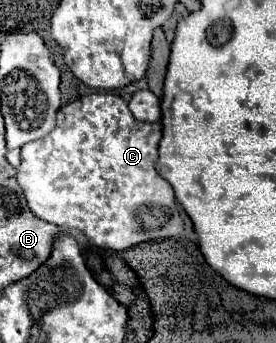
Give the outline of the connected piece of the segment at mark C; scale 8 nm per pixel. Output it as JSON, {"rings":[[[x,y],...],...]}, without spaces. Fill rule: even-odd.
{"rings":[[[91,93],[61,107],[57,129],[21,149],[17,181],[25,193],[27,205],[39,219],[59,227],[79,229],[101,249],[125,251],[143,241],[177,237],[183,231],[183,219],[177,211],[175,193],[155,169],[159,139],[161,123],[133,119],[127,103],[115,93]]]}

